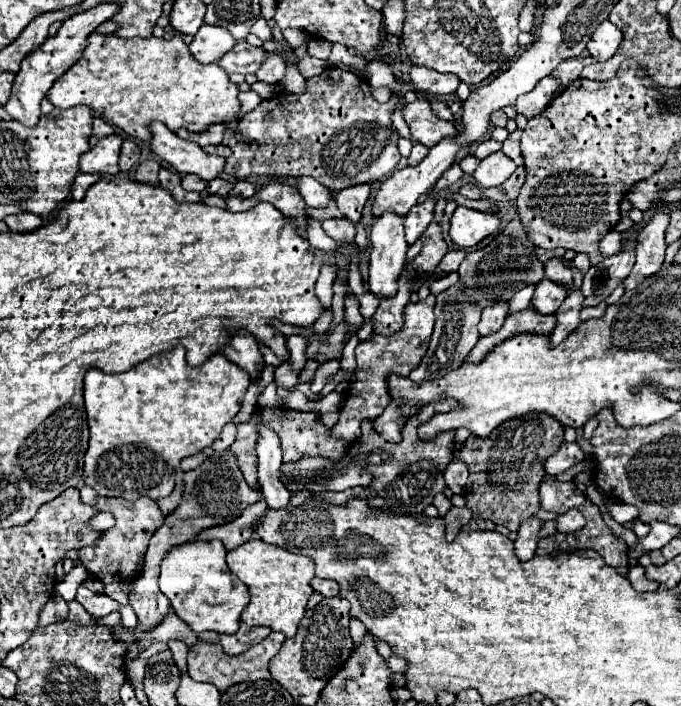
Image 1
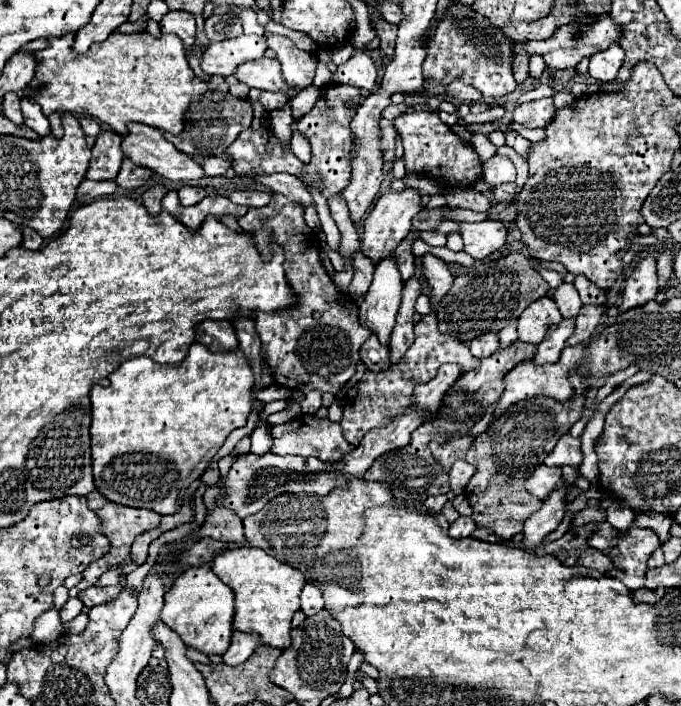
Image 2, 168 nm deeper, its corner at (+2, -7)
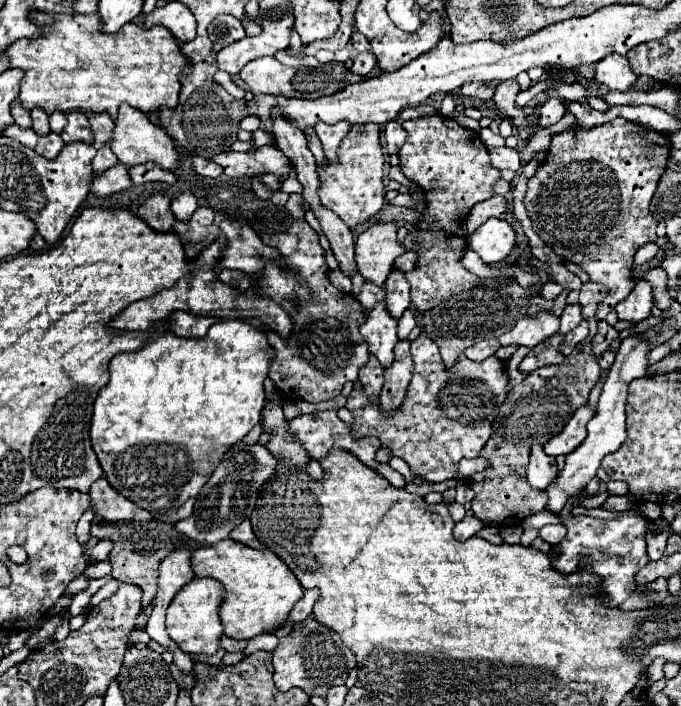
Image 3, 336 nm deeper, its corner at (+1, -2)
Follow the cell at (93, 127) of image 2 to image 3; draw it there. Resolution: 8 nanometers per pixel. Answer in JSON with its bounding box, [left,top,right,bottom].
[60,112,92,144]

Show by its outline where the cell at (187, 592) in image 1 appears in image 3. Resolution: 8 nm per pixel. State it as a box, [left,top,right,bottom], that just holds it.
[166,578,224,656]

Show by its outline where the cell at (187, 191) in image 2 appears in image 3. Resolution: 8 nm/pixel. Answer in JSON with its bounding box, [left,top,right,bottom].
[170,192,198,222]

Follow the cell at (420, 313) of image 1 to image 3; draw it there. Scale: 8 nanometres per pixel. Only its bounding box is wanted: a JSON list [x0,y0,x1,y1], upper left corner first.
[346,334,508,482]

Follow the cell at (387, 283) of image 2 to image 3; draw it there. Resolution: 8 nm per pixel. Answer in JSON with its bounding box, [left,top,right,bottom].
[360,302,398,368]

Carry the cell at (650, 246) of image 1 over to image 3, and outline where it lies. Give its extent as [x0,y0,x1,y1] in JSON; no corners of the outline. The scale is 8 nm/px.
[616,280,654,324]

